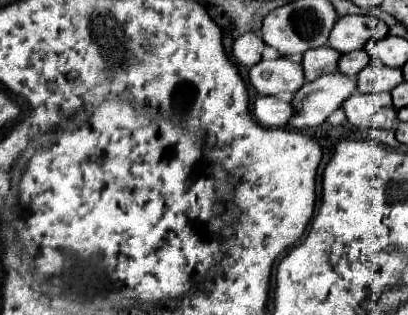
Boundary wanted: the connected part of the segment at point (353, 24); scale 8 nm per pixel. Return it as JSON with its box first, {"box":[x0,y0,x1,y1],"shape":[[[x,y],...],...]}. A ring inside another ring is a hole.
{"box":[329,16,389,54],"shape":[[[343,16],[335,22],[331,36],[329,36],[329,46],[335,48],[341,54],[361,50],[365,48],[367,40],[373,38],[383,38],[389,34],[389,28],[383,20],[377,20],[373,16]]]}

